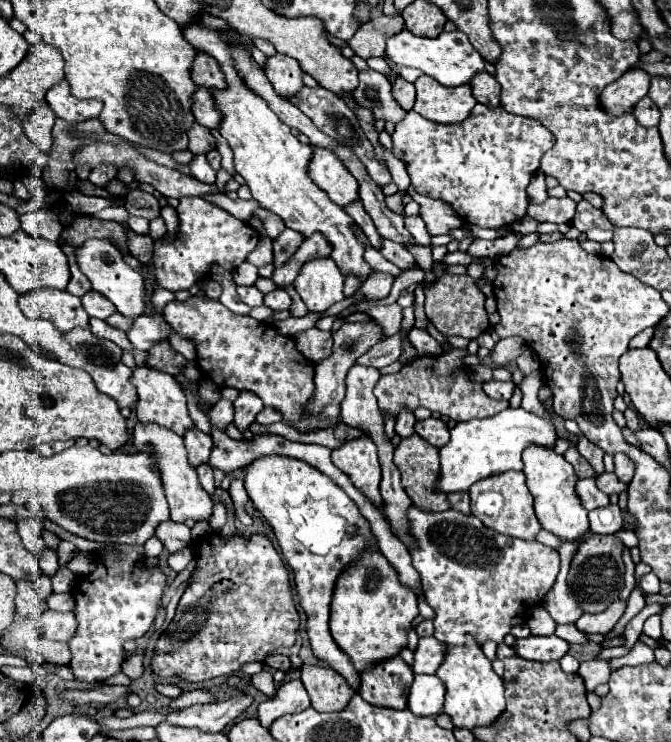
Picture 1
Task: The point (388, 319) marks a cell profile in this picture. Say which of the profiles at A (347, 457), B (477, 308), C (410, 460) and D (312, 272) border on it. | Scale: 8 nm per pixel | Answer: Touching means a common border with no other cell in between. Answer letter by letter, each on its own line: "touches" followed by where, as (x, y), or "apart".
A: apart
B: apart
C: apart
D: apart

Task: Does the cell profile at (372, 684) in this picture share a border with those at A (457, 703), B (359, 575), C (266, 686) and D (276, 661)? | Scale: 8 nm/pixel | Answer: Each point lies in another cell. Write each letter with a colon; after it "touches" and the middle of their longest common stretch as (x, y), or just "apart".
A: apart
B: touches (378, 661)
C: apart
D: apart

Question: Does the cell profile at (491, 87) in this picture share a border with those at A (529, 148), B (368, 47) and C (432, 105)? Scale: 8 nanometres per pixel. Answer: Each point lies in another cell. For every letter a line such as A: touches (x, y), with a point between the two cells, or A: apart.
A: touches (488, 106)
B: apart
C: touches (472, 93)

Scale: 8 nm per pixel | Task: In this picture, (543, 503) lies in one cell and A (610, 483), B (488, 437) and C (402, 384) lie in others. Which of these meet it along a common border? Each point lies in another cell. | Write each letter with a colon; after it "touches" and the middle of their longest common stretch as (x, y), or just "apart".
A: apart
B: touches (527, 446)
C: apart

